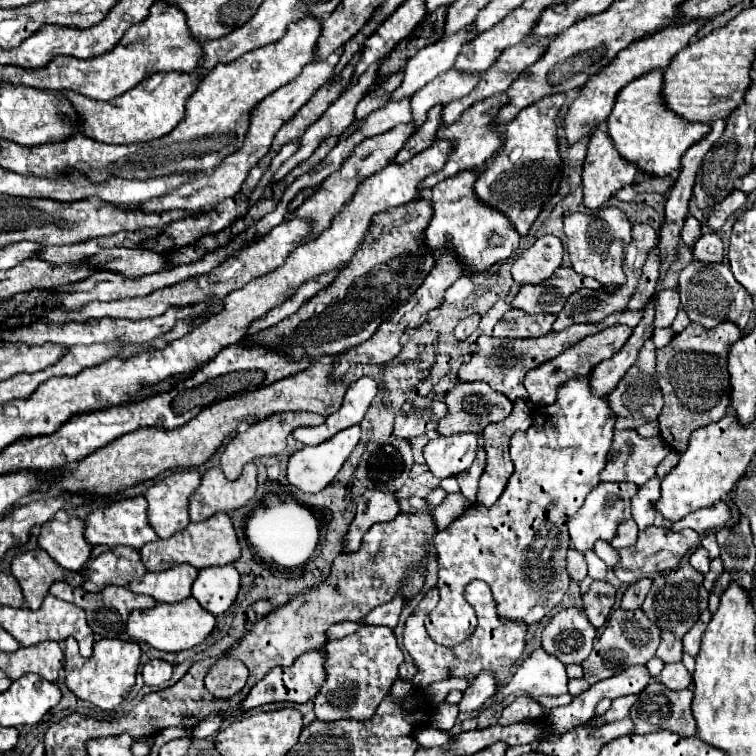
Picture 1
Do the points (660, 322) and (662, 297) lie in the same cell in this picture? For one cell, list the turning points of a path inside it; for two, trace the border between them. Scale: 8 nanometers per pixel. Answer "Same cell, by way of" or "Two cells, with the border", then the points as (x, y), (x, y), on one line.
Same cell, by way of (666, 311)

